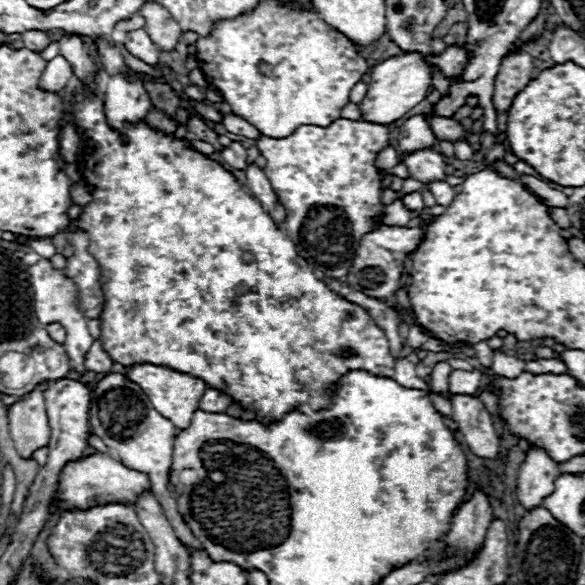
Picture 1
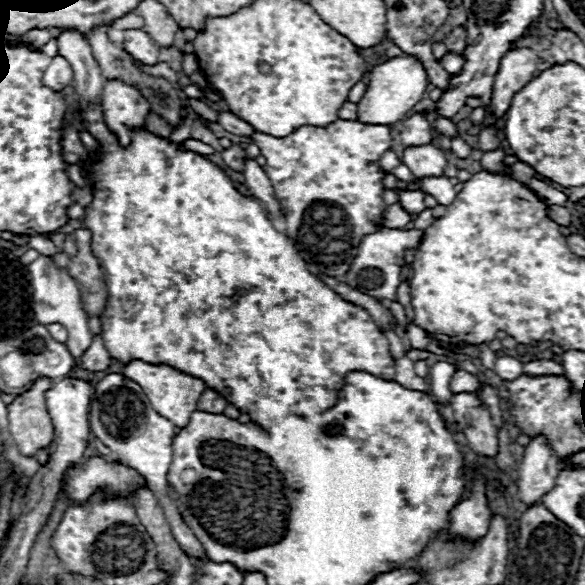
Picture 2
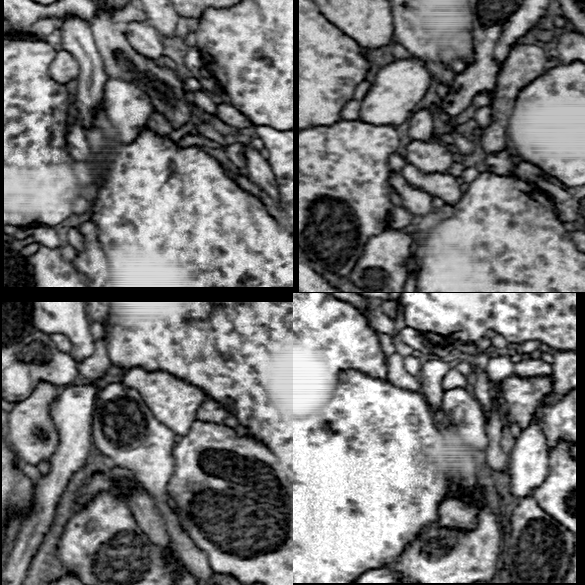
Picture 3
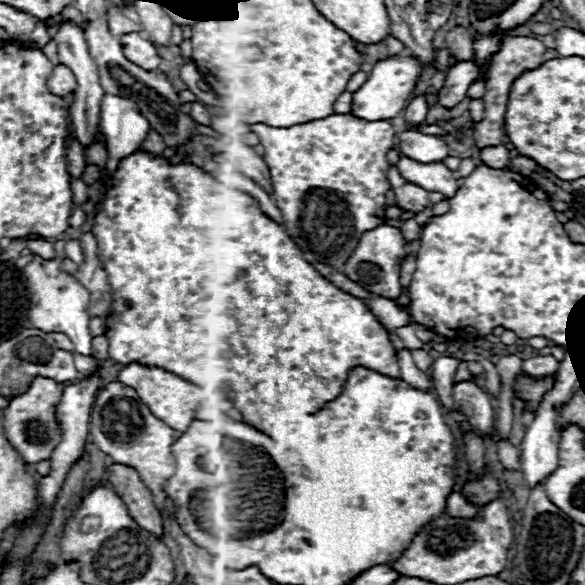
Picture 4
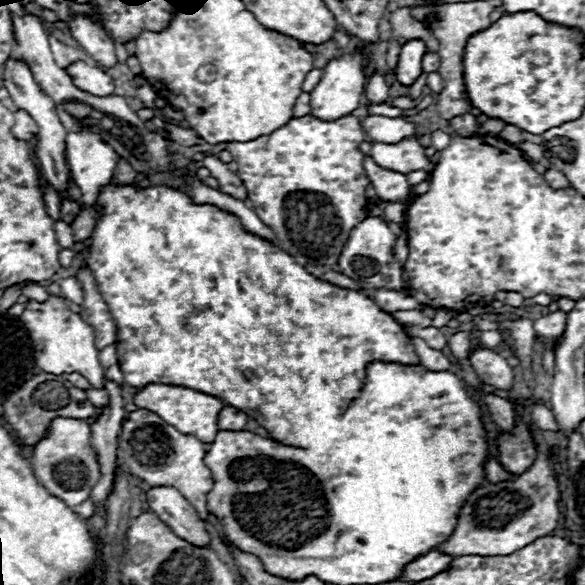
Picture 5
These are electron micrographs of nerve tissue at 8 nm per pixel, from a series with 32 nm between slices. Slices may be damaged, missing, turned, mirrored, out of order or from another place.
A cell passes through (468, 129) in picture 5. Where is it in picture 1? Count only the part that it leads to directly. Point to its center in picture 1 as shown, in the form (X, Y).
(501, 0)

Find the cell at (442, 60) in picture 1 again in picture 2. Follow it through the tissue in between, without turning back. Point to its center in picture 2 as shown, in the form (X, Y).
(453, 65)

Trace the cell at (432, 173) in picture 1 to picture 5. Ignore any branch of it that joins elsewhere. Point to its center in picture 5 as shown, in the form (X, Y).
(383, 130)

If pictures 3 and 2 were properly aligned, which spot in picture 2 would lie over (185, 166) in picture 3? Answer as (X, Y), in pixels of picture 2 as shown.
(181, 172)

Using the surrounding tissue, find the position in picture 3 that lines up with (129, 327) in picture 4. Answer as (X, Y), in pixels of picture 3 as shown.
(131, 328)

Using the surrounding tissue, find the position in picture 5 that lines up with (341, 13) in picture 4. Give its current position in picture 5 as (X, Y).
(283, 17)

